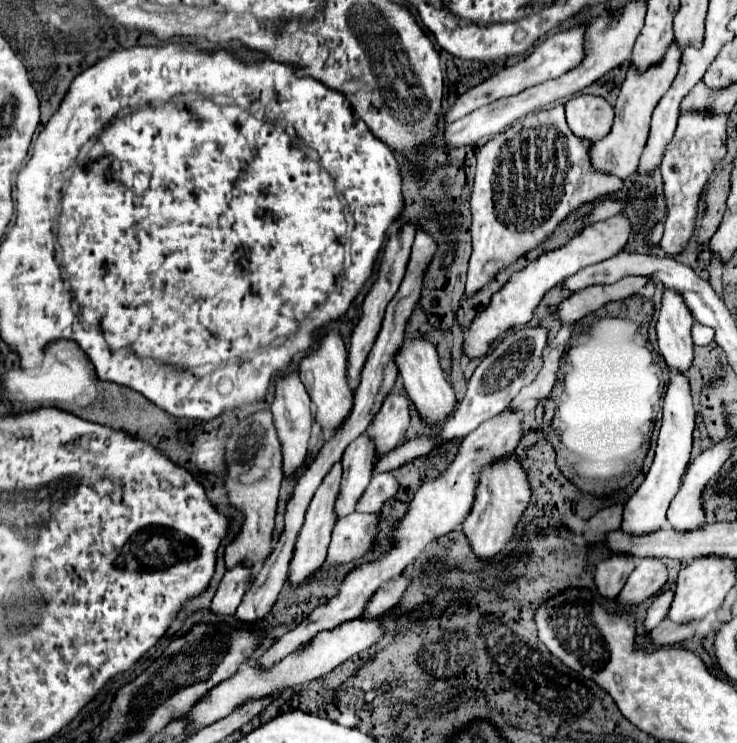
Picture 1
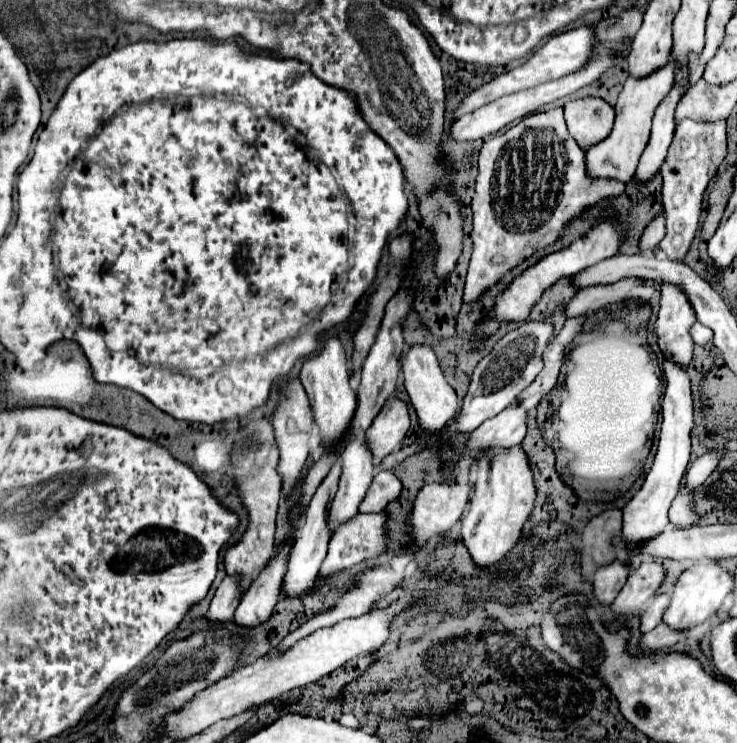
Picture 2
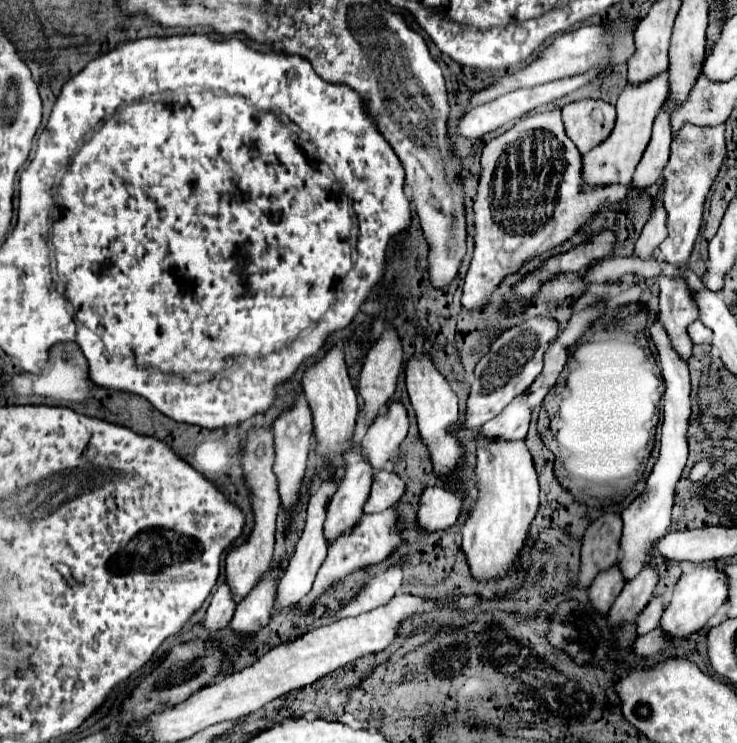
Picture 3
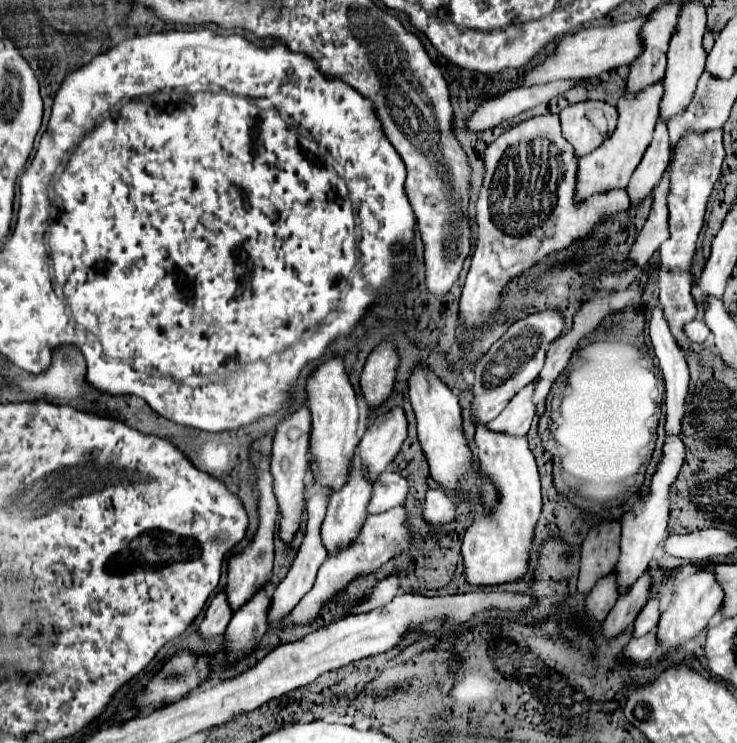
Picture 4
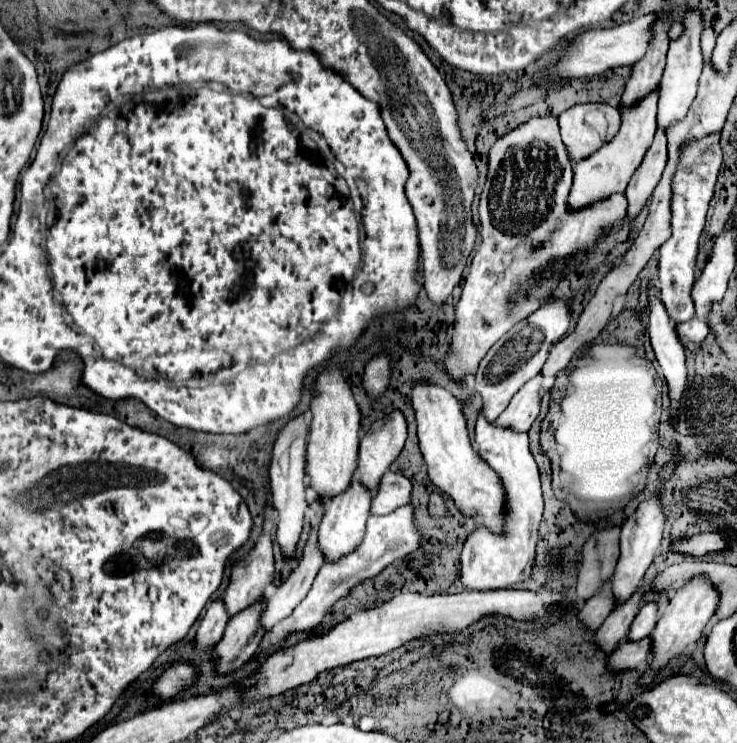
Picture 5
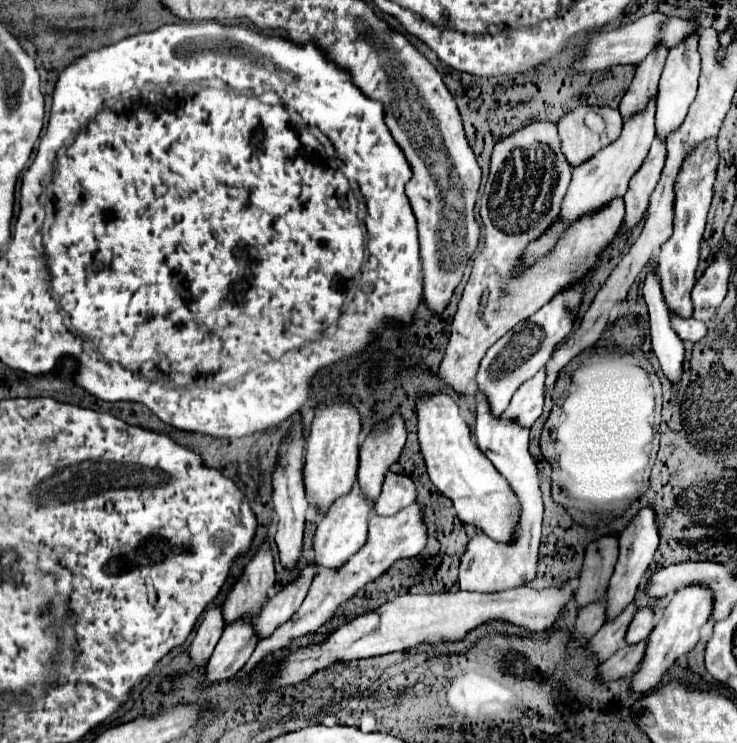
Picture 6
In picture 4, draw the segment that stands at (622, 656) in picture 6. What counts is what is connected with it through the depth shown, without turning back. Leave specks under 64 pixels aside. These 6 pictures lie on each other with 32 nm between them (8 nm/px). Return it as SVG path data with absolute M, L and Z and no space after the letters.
M650 632L650 634L642 636L642 638L632 638L632 640L628 642L628 646L624 648L622 656L624 656L624 658L630 658L630 660L634 660L634 662L638 662L638 664L642 664L642 662L646 662L650 656L654 656L654 654L658 652L658 648L660 648L658 638L656 638L654 632Z

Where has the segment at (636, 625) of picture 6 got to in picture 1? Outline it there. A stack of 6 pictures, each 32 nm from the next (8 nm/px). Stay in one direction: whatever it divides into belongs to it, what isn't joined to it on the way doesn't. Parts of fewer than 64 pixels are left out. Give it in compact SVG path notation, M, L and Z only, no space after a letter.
M666 590L666 592L658 594L652 600L652 604L648 608L648 614L646 614L646 620L644 620L646 630L654 630L666 618L666 614L670 610L670 604L672 604L672 598L674 598L674 592L672 590Z

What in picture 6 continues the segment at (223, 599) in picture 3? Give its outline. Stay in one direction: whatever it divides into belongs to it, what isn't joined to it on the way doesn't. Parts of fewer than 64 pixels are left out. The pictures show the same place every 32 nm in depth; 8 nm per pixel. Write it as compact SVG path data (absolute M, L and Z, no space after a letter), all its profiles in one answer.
M210 606L196 630L196 636L192 640L190 646L190 656L194 660L194 664L204 664L210 656L214 646L218 644L222 632L224 632L224 614L222 614L222 606Z

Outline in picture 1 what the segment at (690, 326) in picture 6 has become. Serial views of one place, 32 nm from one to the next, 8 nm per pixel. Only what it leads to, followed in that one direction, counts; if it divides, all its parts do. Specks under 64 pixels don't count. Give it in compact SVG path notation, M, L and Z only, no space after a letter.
M696 322L696 324L692 326L692 338L694 338L694 344L706 346L706 344L710 344L710 342L714 340L714 328Z

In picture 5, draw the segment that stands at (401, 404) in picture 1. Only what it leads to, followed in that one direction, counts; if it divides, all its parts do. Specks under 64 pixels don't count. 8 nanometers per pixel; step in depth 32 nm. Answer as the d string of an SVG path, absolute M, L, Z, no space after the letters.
M400 410L376 420L360 440L358 472L362 482L376 492L380 476L398 458L406 440L406 418Z

